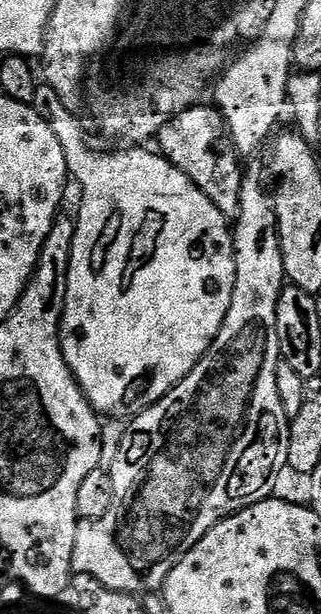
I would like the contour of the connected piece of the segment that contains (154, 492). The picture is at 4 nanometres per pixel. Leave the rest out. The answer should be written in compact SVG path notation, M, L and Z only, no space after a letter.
M245 177L241 209L231 232L237 268L235 291L219 335L201 362L172 391L126 424L129 426L121 437L117 458L111 464L115 503L111 503L111 511L107 511L103 519L81 521L77 526L74 573L91 575L120 593L156 594L179 559L183 559L203 535L242 509L270 500L276 494L273 492L281 472L286 472L289 463L287 447L291 419L283 411L283 403L279 403L279 387L275 387L277 367L282 362L275 311L287 278L277 230L277 210L257 177Z

